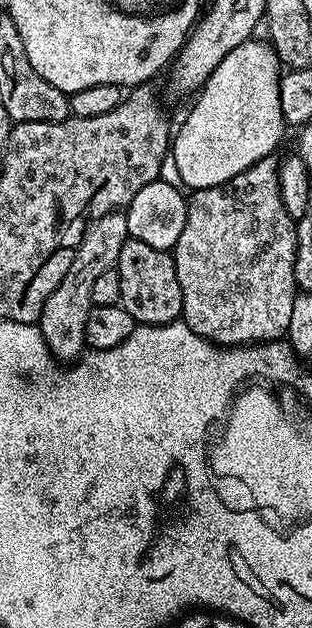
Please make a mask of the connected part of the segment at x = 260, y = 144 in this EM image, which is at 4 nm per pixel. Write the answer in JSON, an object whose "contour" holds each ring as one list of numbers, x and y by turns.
{"contour":[[256,38,248,39,243,45,239,45,235,49,231,49,231,53,227,53,227,57,223,57,223,61,219,61,219,65,215,69,215,73,211,73,211,77,203,86,196,92,197,100,193,103,193,108,189,111,189,116,181,123,181,128,176,128,175,134,171,139,171,167,177,170,177,175,180,186,188,189,190,192,198,191,199,189,211,189,215,185,223,185,227,181,231,181,231,177,239,177,239,173,243,173,243,169,247,169,251,165,255,165,261,159,268,159,274,154,273,150,281,143,281,134,287,131,287,124,279,109,279,85,283,74,283,64,278,59,272,46,268,42,262,41,257,43]]}

